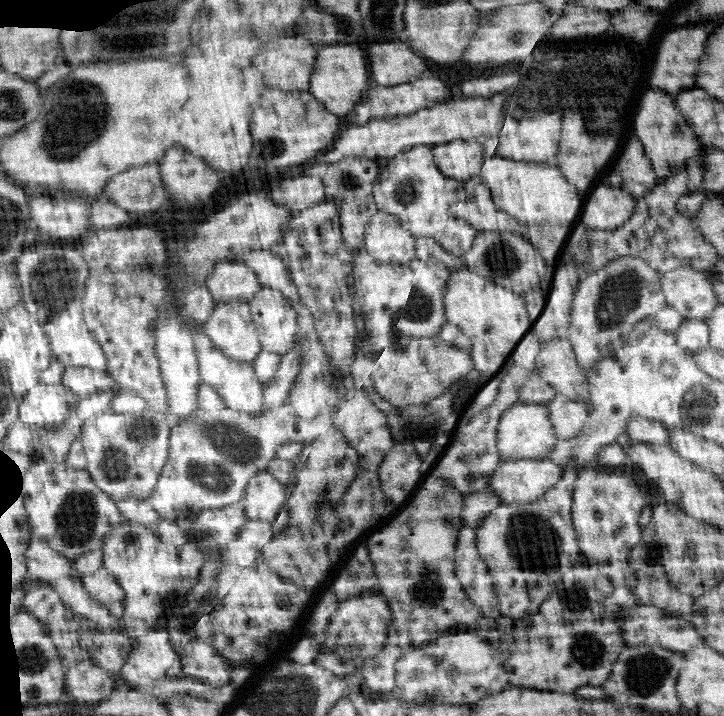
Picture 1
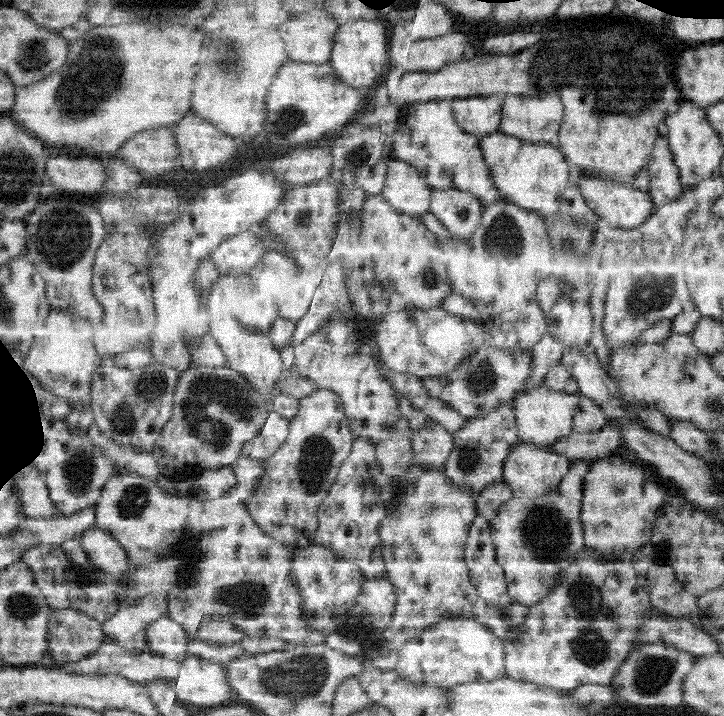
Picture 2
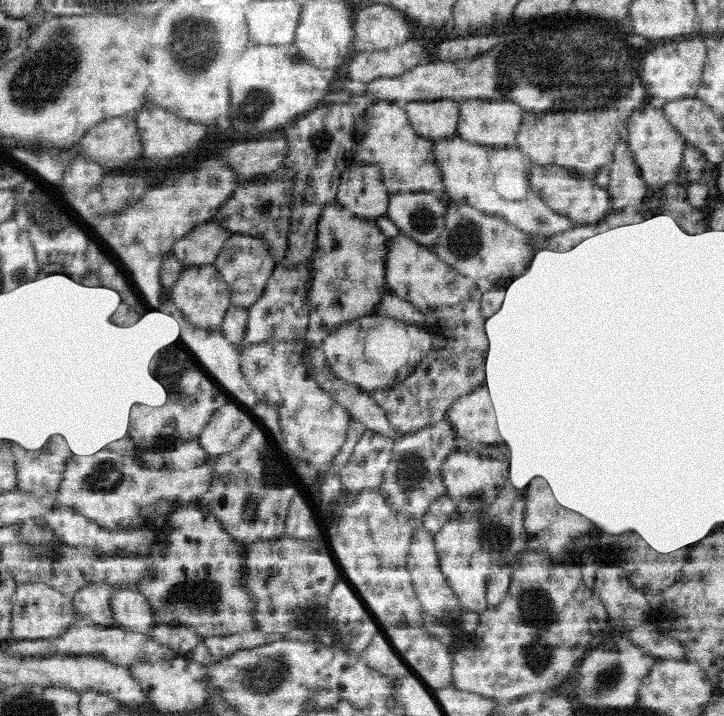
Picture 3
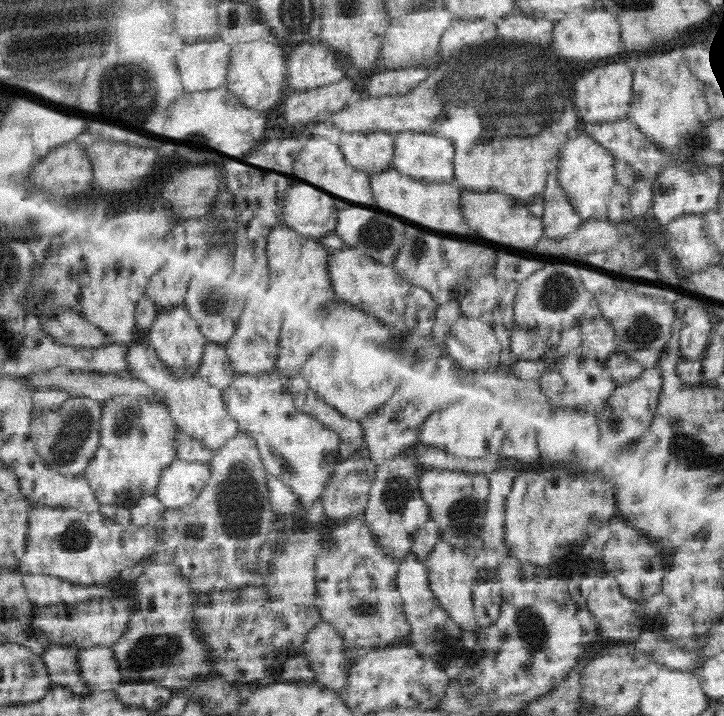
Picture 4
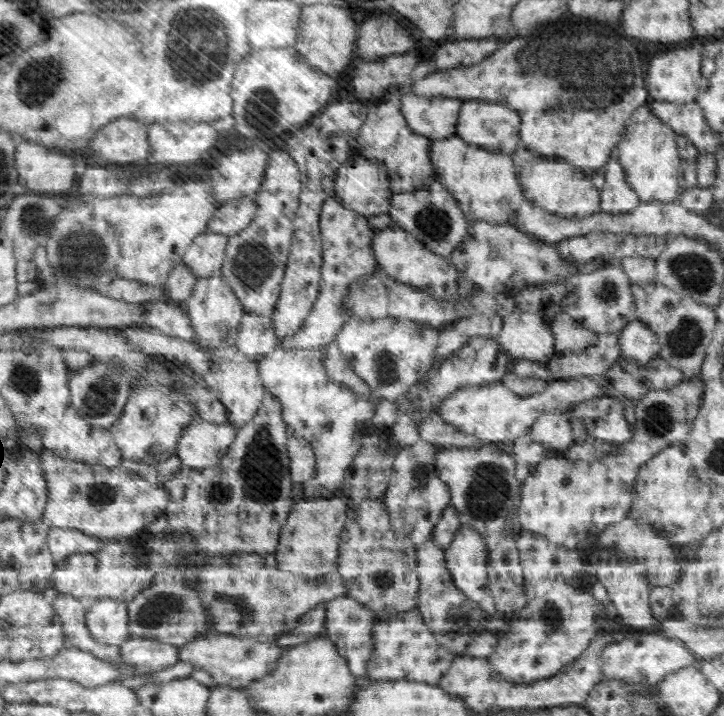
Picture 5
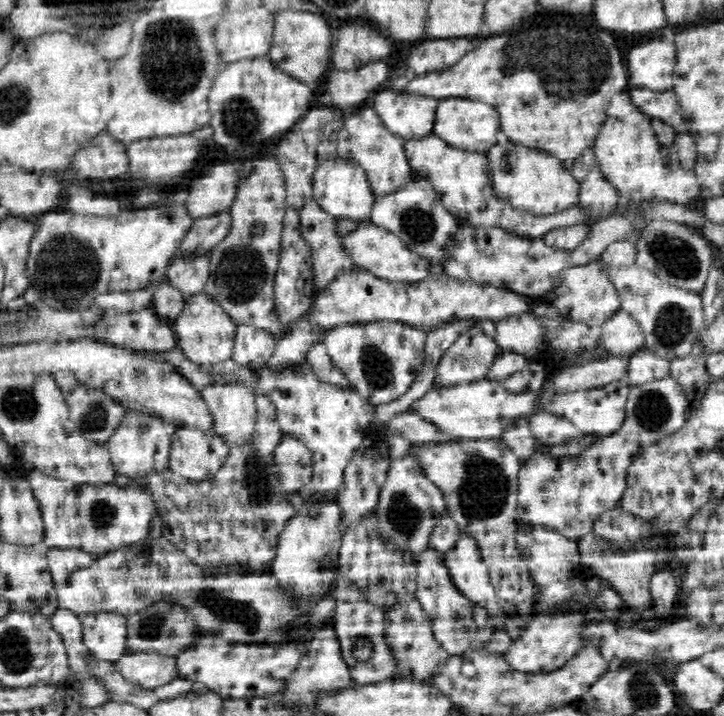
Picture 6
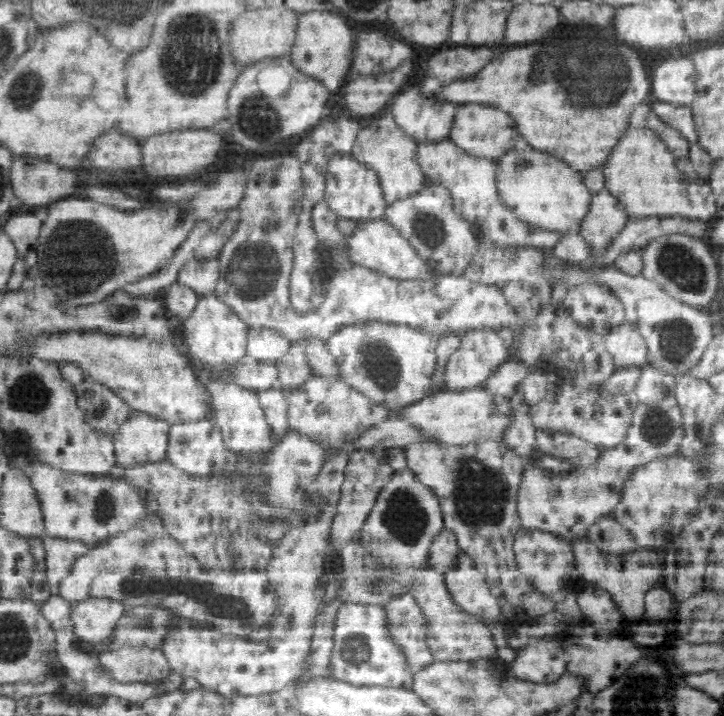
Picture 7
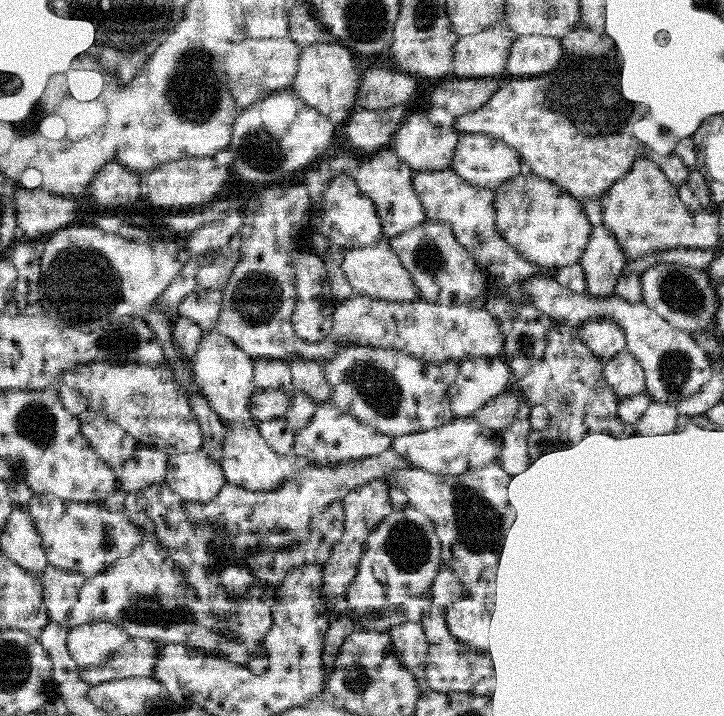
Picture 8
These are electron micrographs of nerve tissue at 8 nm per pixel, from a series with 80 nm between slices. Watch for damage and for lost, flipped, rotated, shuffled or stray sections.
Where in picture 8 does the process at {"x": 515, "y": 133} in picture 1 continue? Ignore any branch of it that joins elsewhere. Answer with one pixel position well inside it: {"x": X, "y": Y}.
{"x": 486, "y": 163}

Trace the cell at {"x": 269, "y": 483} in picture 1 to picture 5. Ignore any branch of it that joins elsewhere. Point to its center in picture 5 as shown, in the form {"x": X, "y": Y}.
{"x": 204, "y": 443}

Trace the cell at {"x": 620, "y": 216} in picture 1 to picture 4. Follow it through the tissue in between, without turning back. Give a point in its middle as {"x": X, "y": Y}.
{"x": 494, "y": 216}

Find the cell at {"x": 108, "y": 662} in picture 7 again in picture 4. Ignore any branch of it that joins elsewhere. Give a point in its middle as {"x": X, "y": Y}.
{"x": 151, "y": 694}

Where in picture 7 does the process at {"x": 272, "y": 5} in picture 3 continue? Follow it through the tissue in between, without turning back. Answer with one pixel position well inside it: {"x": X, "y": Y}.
{"x": 262, "y": 32}

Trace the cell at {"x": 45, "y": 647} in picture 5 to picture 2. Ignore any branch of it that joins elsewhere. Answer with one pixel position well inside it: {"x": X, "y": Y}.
{"x": 74, "y": 636}

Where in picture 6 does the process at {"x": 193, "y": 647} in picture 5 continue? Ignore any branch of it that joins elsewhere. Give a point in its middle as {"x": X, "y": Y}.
{"x": 232, "y": 671}

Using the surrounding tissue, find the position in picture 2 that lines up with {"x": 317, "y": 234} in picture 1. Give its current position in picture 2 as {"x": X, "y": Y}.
{"x": 326, "y": 202}

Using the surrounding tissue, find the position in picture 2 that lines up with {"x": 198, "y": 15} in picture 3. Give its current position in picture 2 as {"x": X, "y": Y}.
{"x": 232, "y": 35}

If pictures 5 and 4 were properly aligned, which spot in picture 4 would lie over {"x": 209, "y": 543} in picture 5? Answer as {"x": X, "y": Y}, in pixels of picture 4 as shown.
{"x": 188, "y": 585}

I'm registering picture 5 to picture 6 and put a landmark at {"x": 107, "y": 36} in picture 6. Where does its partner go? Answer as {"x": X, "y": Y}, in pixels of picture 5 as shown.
{"x": 131, "y": 24}

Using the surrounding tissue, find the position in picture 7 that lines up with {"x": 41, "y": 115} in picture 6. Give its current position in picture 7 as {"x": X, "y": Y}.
{"x": 61, "y": 100}

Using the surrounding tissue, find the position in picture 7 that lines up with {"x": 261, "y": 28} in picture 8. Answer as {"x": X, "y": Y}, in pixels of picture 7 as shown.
{"x": 255, "y": 2}

